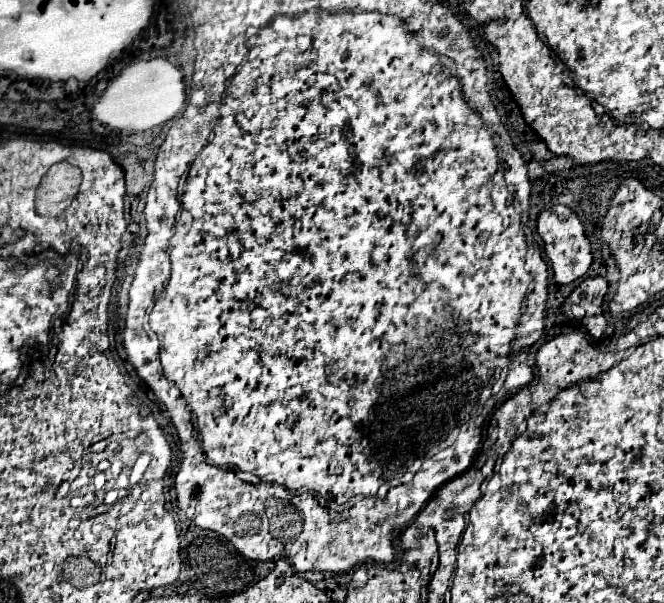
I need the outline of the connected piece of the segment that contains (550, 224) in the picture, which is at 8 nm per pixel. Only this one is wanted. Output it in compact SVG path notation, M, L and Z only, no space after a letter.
M550 206L546 208L540 218L538 218L538 234L544 240L544 248L546 248L546 256L552 262L552 270L554 270L554 278L558 284L572 284L574 280L580 280L590 264L592 264L592 246L590 240L584 232L584 224L580 222L580 218L566 206Z

